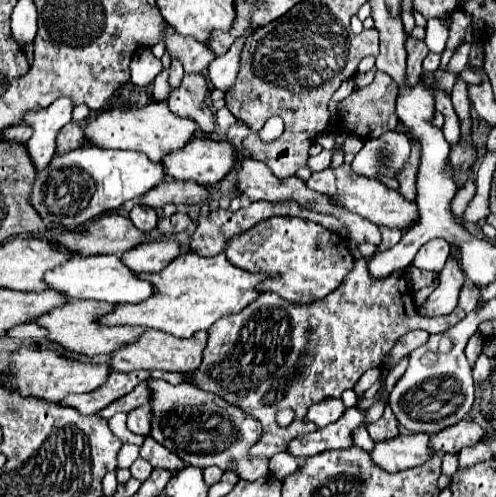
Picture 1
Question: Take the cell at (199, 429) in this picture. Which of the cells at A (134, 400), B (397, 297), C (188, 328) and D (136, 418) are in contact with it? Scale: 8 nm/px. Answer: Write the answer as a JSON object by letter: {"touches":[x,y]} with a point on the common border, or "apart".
{"A":{"touches":[151,392]},"B":{"touches":[241,409]},"C":"apart","D":{"touches":[151,418]}}

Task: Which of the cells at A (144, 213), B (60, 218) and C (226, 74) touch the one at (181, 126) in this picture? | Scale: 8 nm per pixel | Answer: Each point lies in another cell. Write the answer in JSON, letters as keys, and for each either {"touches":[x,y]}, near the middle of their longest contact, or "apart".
{"A":"apart","B":{"touches":[128,150]},"C":"apart"}

